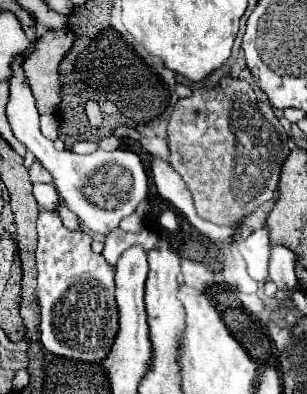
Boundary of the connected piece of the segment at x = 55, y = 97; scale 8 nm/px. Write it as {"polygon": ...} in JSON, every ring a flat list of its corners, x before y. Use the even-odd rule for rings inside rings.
{"polygon":[[49,30,43,34,29,60,23,64,27,84,37,100,39,114,55,112,61,102,61,80,59,62,73,46,73,32,69,30]]}

